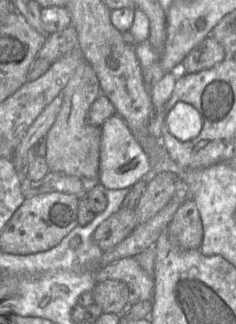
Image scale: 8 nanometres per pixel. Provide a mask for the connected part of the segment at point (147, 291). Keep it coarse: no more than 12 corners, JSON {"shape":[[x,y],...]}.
{"shape":[[123,257],[96,271],[96,281],[115,279],[150,300],[153,277],[134,257]]}

